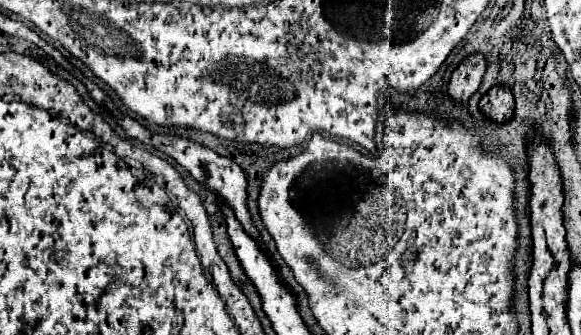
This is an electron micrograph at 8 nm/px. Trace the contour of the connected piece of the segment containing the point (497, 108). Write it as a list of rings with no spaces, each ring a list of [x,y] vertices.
[[[493,87],[493,89],[489,89],[479,101],[479,111],[491,123],[497,123],[497,125],[507,123],[513,117],[513,111],[515,111],[513,93],[507,87]]]

